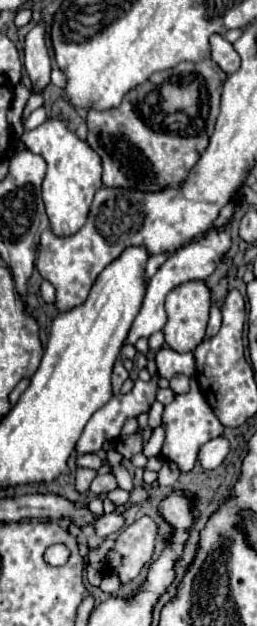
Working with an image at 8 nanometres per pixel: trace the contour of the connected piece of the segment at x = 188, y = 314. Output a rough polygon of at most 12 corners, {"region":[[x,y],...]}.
{"region":[[173,288],[165,300],[165,342],[193,352],[205,338],[209,290]]}

